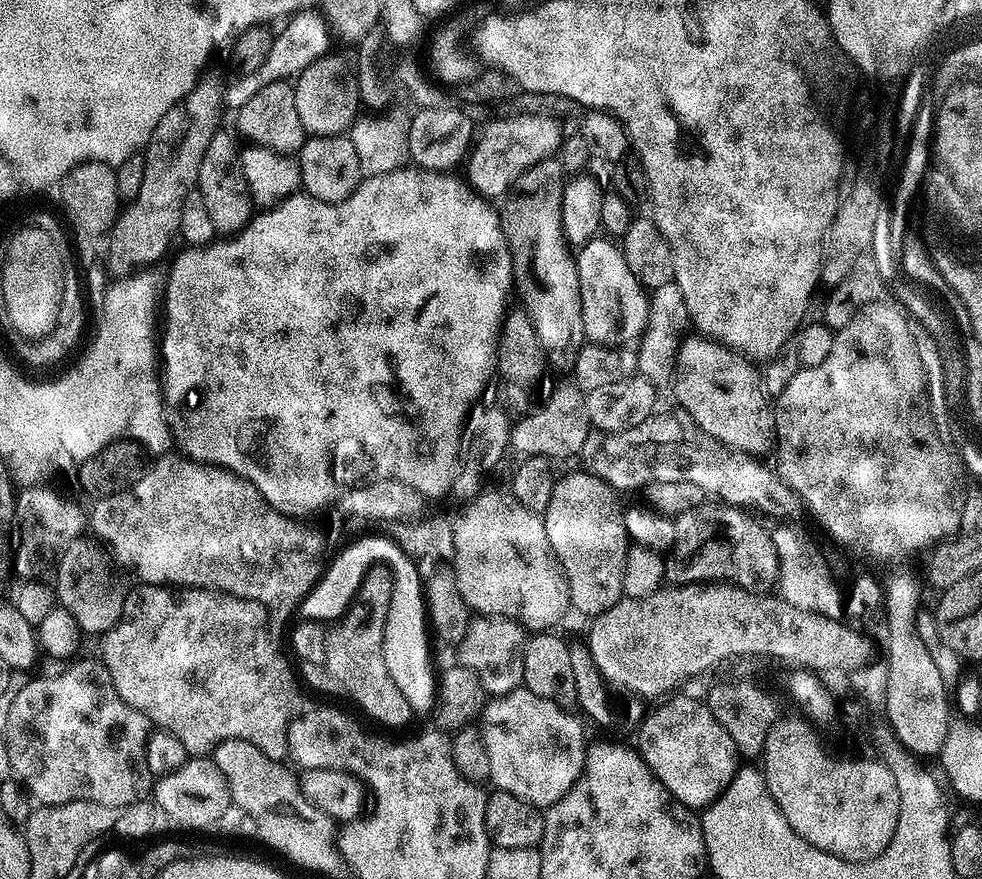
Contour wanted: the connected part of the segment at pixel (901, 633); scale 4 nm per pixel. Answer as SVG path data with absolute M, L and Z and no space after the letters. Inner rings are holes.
M896 576L888 584L888 596L884 600L885 607L888 606L888 657L886 657L887 687L885 706L883 715L889 726L893 728L898 742L907 752L912 753L913 757L920 756L939 757L942 746L946 742L946 734L950 727L948 721L948 704L950 708L950 688L942 680L930 652L926 650L926 645L922 643L922 638L918 638L916 633L916 614L920 602L920 588L914 581L906 576Z

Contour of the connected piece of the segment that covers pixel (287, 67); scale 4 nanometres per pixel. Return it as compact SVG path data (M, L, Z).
M301 10L287 17L285 24L288 25L281 32L277 31L273 35L270 54L266 54L266 62L262 62L262 66L258 66L254 74L236 76L233 84L223 89L222 102L227 109L228 107L232 108L231 110L240 109L246 102L250 102L250 98L254 98L254 94L258 94L258 90L262 90L262 86L270 86L270 82L279 80L291 81L299 76L302 70L306 70L310 62L329 55L331 48L328 47L331 46L332 40L334 41L334 36L328 21L319 11Z

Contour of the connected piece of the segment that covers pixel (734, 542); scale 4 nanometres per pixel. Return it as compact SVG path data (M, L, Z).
M706 502L694 510L686 510L680 516L675 517L676 541L666 556L665 581L672 586L723 582L736 584L748 592L771 593L780 579L780 562L772 541L771 531L767 527L764 529L755 518L757 519L755 515L747 511L723 502Z

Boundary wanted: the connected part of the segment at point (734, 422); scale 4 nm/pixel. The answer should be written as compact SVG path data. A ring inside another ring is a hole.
M699 334L691 335L685 335L681 339L676 354L674 389L676 388L676 400L680 403L677 405L703 432L727 444L729 448L753 454L764 454L767 448L769 451L776 438L776 413L768 393L764 391L764 381L757 365L716 340L709 340L707 336Z

